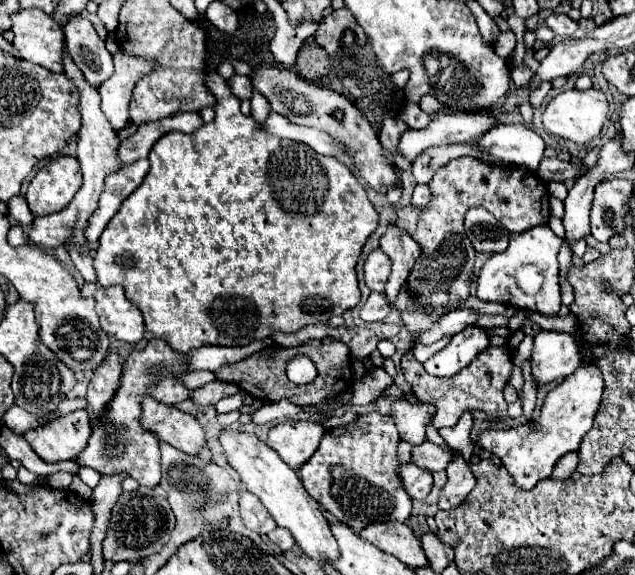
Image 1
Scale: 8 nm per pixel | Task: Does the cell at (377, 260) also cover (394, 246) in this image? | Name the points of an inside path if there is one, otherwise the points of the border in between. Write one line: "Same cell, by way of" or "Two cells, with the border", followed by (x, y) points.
Two cells, with the border (380, 247), (389, 255), (390, 261), (392, 261), (392, 270), (389, 274), (386, 283), (385, 293)

